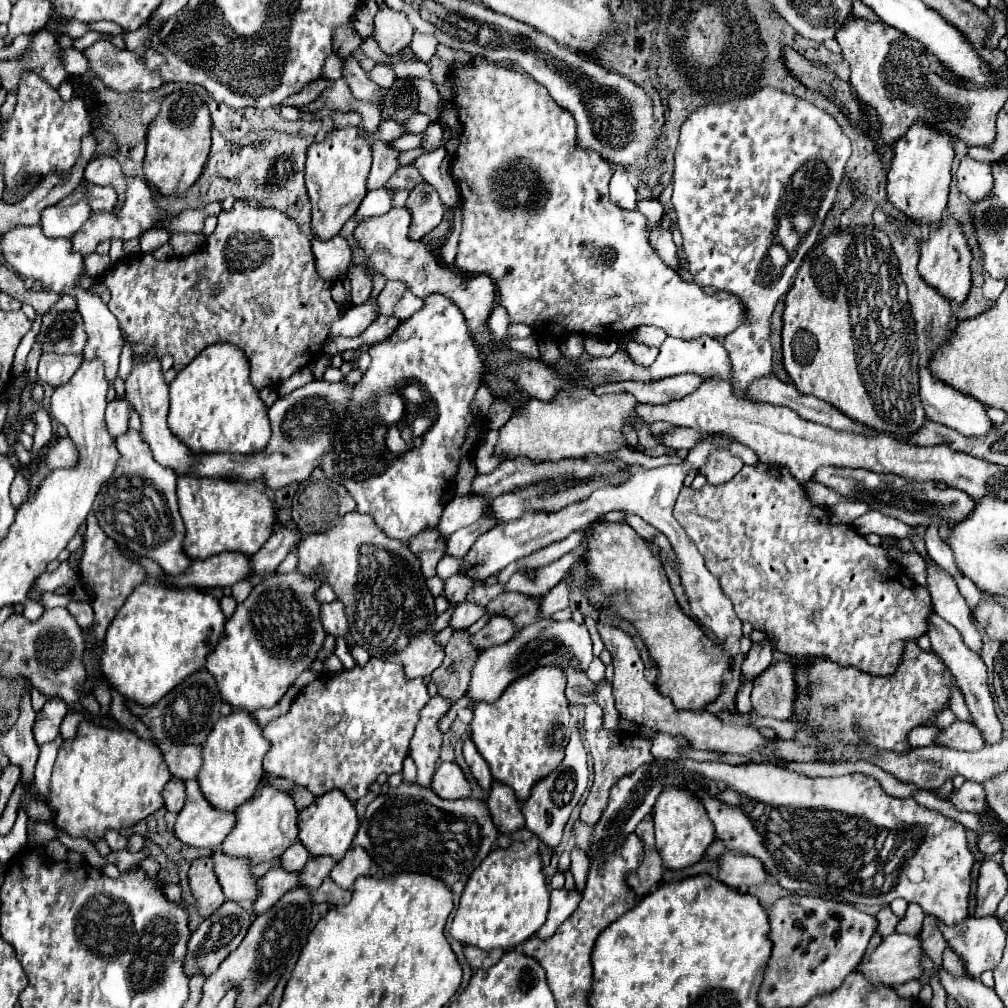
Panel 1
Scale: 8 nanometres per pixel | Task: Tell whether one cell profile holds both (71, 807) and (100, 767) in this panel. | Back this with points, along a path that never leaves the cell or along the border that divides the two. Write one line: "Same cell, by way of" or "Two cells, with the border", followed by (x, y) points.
Same cell, by way of (84, 788)

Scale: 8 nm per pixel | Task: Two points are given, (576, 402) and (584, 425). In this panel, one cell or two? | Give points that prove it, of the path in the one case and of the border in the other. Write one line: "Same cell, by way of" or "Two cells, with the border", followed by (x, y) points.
Same cell, by way of (574, 415)

